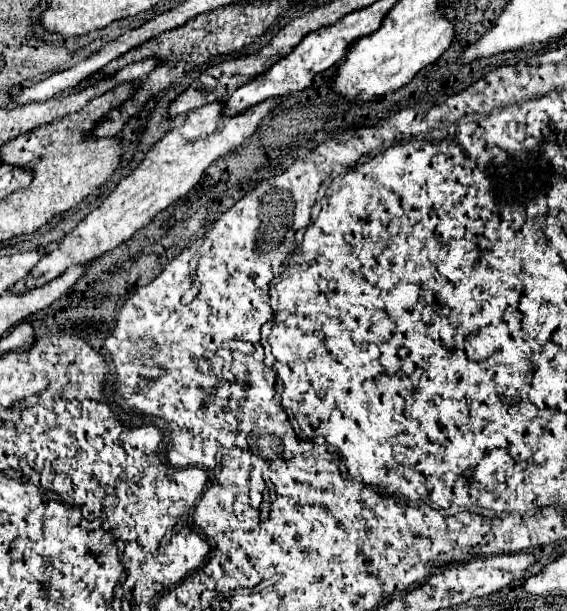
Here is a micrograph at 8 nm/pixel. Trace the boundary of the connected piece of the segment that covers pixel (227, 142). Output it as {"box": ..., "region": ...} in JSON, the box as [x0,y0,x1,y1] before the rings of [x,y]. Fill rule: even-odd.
{"box":[21,100,279,290],"region":[[[265,100],[263,104],[257,104],[255,108],[249,108],[235,118],[223,116],[223,104],[207,104],[203,108],[197,108],[195,112],[189,112],[183,126],[171,128],[159,142],[155,142],[141,160],[141,164],[117,184],[117,188],[103,200],[103,204],[95,208],[85,220],[81,220],[69,234],[65,234],[57,248],[45,254],[43,260],[39,260],[35,268],[31,268],[31,272],[21,280],[23,286],[27,290],[43,286],[61,276],[69,266],[91,262],[127,242],[137,230],[147,226],[171,202],[185,196],[201,180],[203,170],[213,160],[227,154],[227,150],[233,150],[245,138],[249,138],[255,132],[257,124],[277,104],[279,100]]]}

